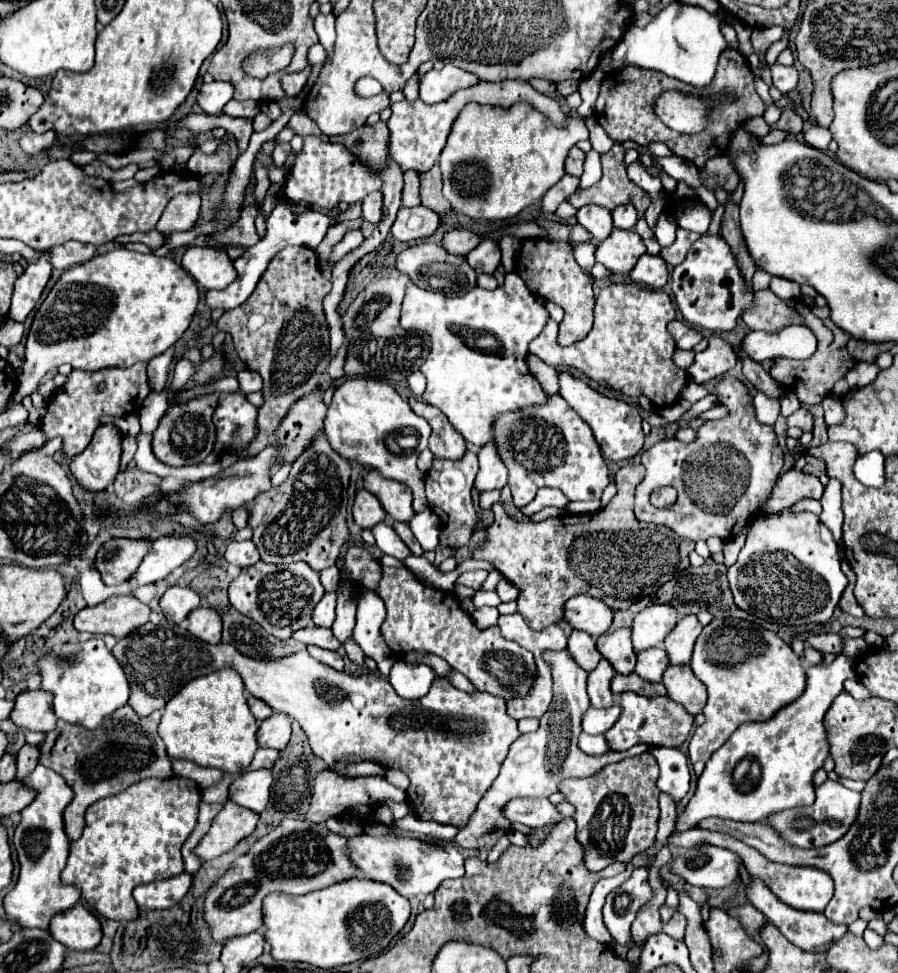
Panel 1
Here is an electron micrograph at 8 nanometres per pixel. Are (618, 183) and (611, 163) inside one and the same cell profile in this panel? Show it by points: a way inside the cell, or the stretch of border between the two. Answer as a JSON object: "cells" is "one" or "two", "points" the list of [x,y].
{"cells":"one","points":[[614,173]]}

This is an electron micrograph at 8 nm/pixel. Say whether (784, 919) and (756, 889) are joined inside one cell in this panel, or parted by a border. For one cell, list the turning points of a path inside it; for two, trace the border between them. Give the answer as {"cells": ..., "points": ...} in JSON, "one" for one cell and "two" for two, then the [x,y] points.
{"cells":"one","points":[[775,904]]}

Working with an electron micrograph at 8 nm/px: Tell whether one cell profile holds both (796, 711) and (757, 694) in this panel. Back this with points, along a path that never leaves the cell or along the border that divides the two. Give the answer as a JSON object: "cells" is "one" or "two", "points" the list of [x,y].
{"cells":"two","points":[[709,758],[745,722],[769,721],[783,706],[797,700],[806,688],[805,666]]}

